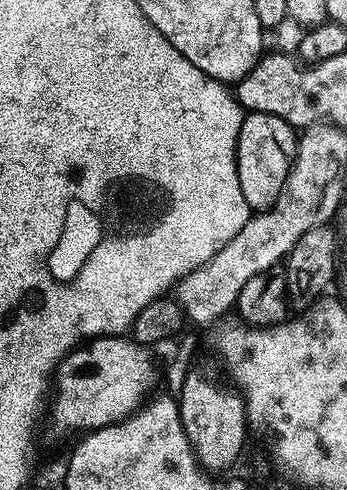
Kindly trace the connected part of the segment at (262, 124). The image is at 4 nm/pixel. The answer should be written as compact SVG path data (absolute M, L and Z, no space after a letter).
M247 112L243 117L243 125L239 131L239 141L235 144L235 165L241 182L241 194L245 194L245 202L253 210L266 210L275 203L285 186L285 178L291 173L291 165L295 158L297 132L290 124L268 112Z

